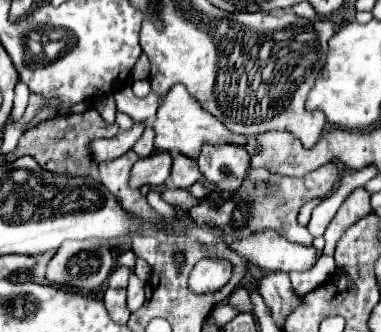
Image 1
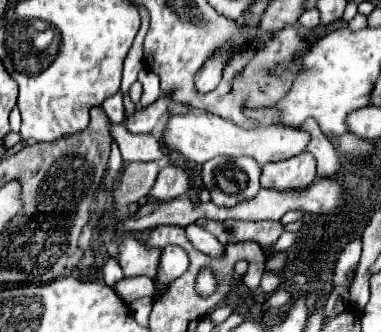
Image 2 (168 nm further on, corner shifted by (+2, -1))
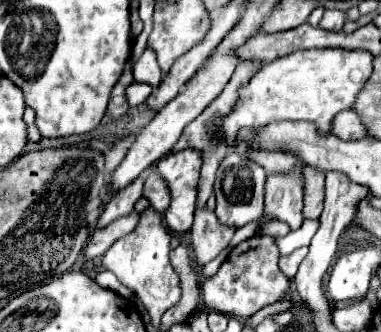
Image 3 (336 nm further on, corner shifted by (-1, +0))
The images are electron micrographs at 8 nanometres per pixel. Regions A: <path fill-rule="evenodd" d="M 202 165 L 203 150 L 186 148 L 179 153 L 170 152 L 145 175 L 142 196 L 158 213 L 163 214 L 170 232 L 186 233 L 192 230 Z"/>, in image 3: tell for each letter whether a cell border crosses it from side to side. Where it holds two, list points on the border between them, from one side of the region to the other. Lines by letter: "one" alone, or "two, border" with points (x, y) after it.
A: two, border (155, 167), (169, 192), (169, 205), (163, 214)

